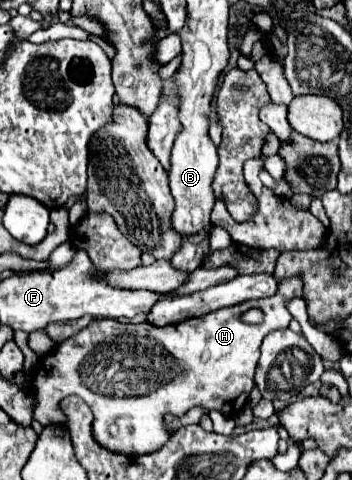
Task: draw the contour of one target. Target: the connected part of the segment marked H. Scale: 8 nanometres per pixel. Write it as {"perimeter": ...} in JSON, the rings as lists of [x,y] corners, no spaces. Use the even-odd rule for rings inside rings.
{"perimeter":[[[290,278],[280,282],[278,294],[262,300],[246,300],[236,306],[226,306],[214,310],[210,314],[190,318],[170,326],[152,326],[148,322],[140,326],[124,326],[118,320],[94,320],[78,334],[60,342],[52,354],[46,354],[40,362],[40,372],[36,372],[36,394],[32,406],[32,418],[42,426],[62,424],[66,426],[66,416],[58,410],[60,400],[76,394],[90,406],[94,414],[92,432],[96,442],[124,456],[150,454],[162,448],[172,436],[174,430],[166,428],[166,414],[184,416],[192,406],[204,406],[206,410],[220,410],[226,416],[234,416],[248,402],[250,390],[254,388],[254,372],[260,358],[260,344],[266,334],[278,328],[288,328],[292,314],[286,310],[286,302],[294,296],[302,296],[302,282],[298,278]],[[250,308],[260,308],[264,312],[264,322],[258,326],[244,324],[240,314]]]}

